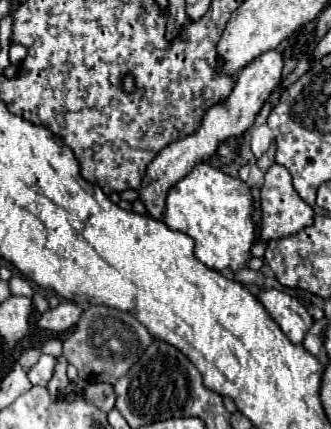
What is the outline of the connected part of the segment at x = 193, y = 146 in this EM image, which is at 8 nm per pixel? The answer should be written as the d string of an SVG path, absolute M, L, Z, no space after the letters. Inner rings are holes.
M270 50L270 52L258 56L254 62L250 62L238 74L234 90L230 92L230 96L224 102L214 104L212 108L206 110L206 114L202 118L202 124L200 124L200 128L196 132L192 132L190 136L186 136L182 140L172 142L170 146L166 146L154 158L154 162L146 170L146 176L144 176L142 188L140 188L140 200L144 202L144 206L146 206L146 210L148 210L148 214L152 218L162 220L162 212L164 212L164 206L166 206L168 190L180 178L184 178L196 164L212 158L222 142L226 142L230 138L240 138L254 124L254 118L260 112L262 104L268 100L272 90L280 84L280 78L282 78L280 70L282 70L282 54L280 52Z

